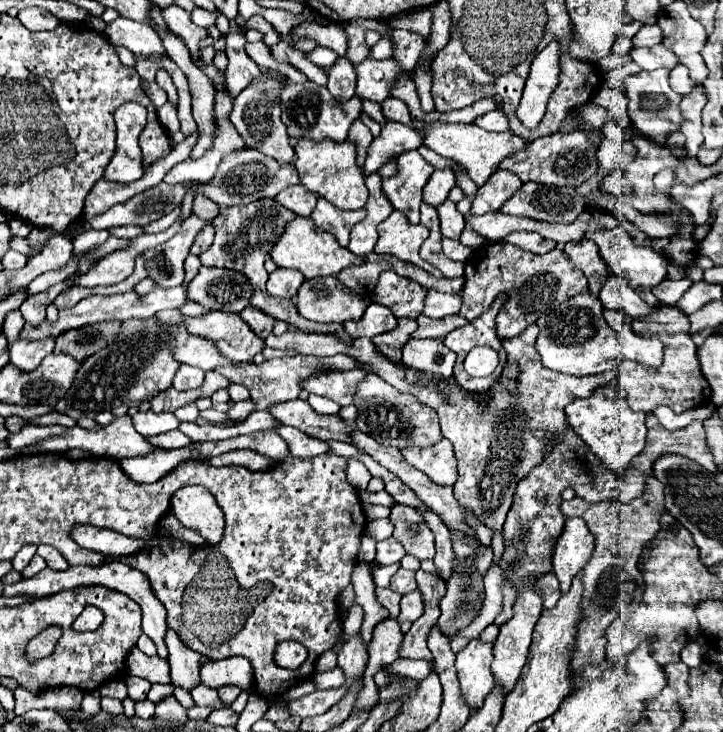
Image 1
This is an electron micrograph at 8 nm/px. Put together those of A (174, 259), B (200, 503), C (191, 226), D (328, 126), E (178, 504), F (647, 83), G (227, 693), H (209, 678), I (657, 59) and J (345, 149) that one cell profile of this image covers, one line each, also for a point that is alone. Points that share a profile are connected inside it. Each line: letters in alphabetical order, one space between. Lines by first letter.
A C
B E
D
F
G
H
I
J

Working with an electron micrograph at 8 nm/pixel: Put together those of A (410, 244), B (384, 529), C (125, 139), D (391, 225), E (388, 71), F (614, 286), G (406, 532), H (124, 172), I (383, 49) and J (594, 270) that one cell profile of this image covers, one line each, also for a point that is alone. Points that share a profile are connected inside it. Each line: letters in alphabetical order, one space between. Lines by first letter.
A D
B
C H
E
F
G
I
J

